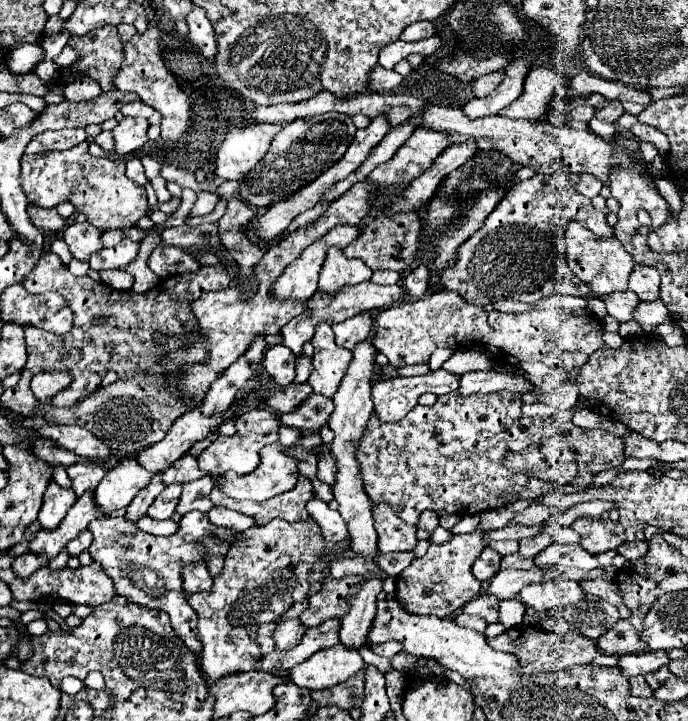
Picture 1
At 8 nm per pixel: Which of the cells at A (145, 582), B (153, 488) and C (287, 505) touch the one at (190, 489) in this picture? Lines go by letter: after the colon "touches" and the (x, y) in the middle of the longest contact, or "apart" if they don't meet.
A: touches (195, 510)
B: apart
C: touches (210, 497)

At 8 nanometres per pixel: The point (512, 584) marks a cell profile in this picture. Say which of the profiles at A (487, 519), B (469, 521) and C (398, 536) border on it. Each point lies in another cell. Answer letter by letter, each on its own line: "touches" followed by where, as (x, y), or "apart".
A: apart
B: apart
C: apart

